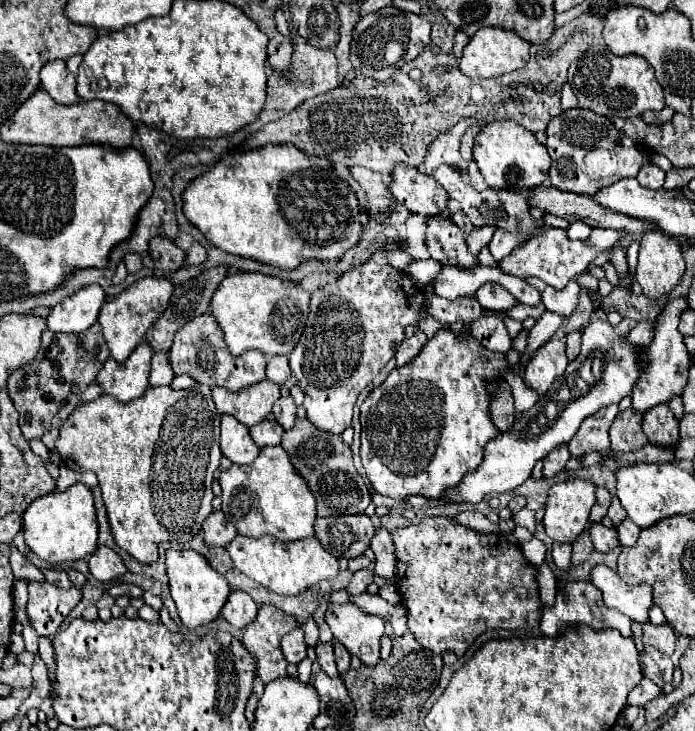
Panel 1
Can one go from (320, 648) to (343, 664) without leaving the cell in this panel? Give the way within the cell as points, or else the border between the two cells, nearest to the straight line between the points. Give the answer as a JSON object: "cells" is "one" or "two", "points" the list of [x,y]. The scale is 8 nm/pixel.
{"cells":"two","points":[[330,643],[333,646],[337,669],[340,672]]}

